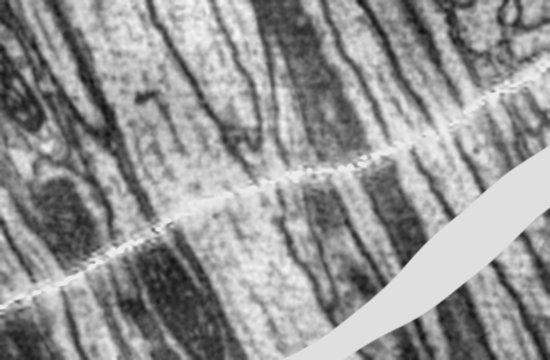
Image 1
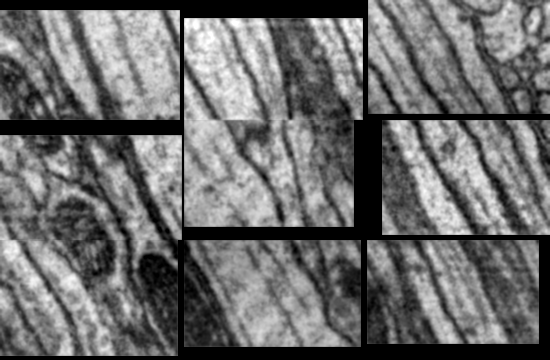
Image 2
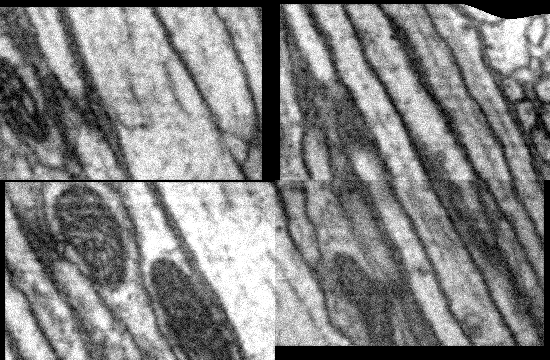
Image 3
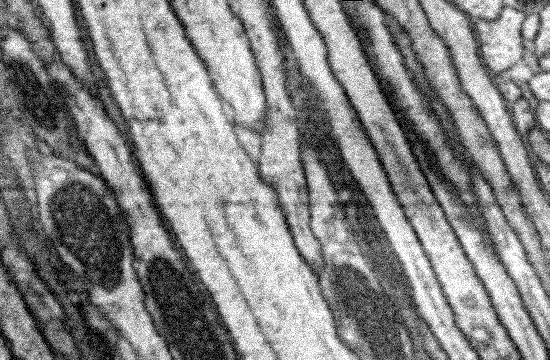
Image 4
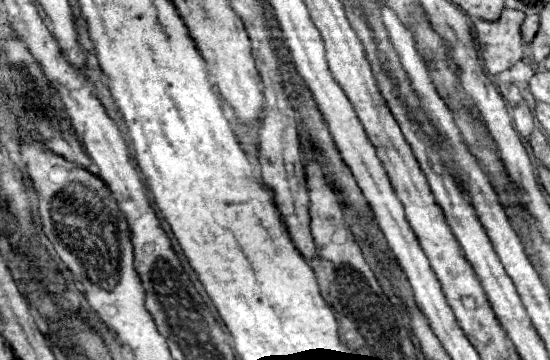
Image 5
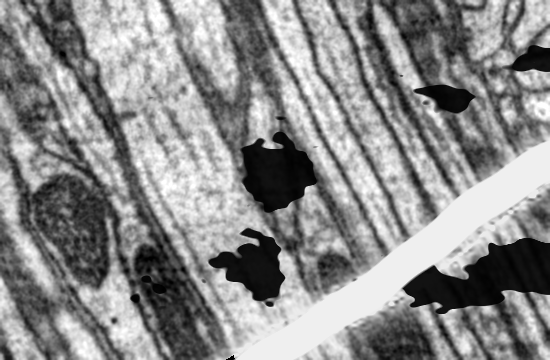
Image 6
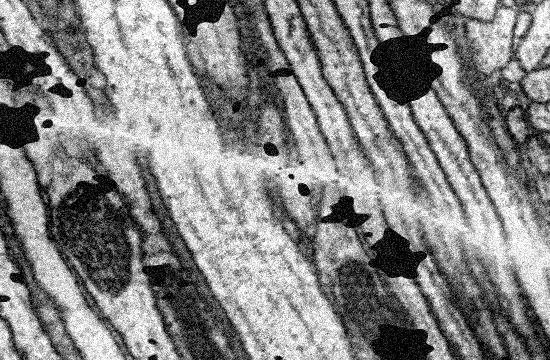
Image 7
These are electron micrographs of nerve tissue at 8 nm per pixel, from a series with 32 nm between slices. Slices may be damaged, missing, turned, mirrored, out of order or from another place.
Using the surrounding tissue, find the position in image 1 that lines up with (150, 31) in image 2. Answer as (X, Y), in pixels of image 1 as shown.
(127, 3)

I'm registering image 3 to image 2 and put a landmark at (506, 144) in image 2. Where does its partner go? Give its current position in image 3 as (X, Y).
(496, 154)

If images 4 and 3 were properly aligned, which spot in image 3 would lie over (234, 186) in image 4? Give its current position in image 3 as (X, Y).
(239, 187)

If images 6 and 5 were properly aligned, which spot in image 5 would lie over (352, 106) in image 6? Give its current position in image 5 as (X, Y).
(367, 118)

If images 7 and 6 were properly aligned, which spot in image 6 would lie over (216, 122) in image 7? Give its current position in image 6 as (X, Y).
(209, 112)

